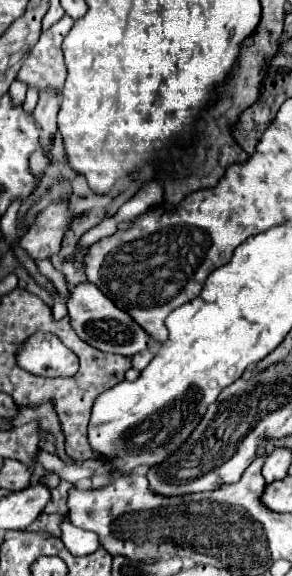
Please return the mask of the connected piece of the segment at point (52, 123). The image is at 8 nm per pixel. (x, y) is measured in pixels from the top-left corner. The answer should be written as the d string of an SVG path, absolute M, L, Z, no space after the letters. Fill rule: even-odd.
M46 89L46 93L40 93L38 105L34 109L34 119L36 123L42 127L42 141L46 143L48 137L56 135L56 113L60 107L60 95L58 93L50 93Z

